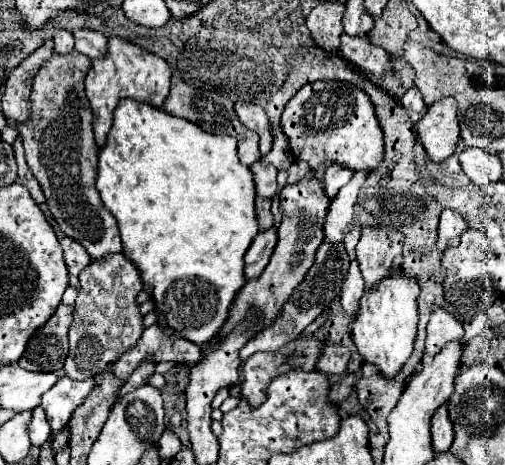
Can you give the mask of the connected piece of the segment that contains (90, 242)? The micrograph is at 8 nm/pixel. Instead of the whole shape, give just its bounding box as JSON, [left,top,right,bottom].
[18,54,122,258]

